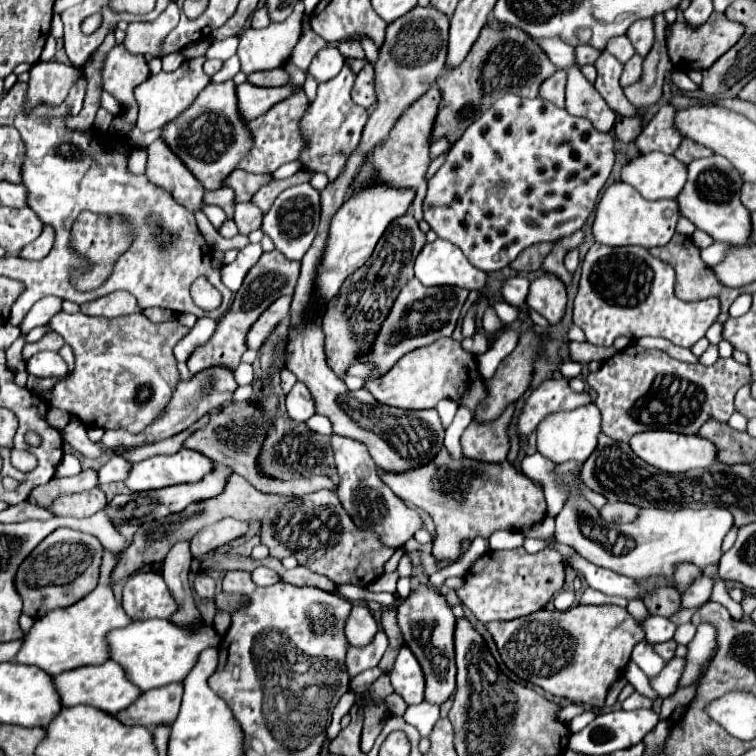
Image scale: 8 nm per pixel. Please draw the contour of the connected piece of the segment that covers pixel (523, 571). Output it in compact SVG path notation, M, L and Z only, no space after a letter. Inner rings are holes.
M523 548L485 552L465 572L463 584L455 590L459 600L473 612L479 622L515 620L529 616L547 606L565 582L565 564L559 552L545 548L537 554L527 554Z

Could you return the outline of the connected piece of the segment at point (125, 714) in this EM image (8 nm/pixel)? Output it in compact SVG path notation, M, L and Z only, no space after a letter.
M171 682L167 686L141 692L141 696L127 706L127 710L119 710L119 714L113 716L127 726L151 728L159 724L171 724L177 718L181 696L183 686L179 682Z

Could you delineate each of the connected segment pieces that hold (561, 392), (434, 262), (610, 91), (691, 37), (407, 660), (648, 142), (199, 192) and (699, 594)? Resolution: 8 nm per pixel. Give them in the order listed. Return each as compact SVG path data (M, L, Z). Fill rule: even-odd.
M551 378L545 380L527 400L521 416L519 416L519 432L527 436L535 430L535 426L553 412L573 410L583 404L591 404L589 392L575 392L569 388L567 378Z
M441 238L423 246L415 260L415 276L425 286L463 286L469 290L483 290L487 284L487 272L475 268L455 244Z
M603 50L603 54L595 60L595 68L597 68L597 82L595 82L597 92L609 102L609 106L615 112L629 116L629 112L633 112L633 104L625 98L623 88L619 86L623 64L607 50Z
M711 14L711 18L699 26L687 26L681 22L675 22L671 26L671 36L667 40L667 50L671 56L671 62L675 64L675 68L679 70L707 70L711 68L733 44L737 44L737 40L743 36L743 26L739 26L737 22L731 22L725 18L725 14Z
M401 646L395 666L391 670L391 686L395 694L399 694L407 704L421 704L425 698L425 674L421 664L409 650L409 646Z
M663 106L661 112L657 112L657 116L645 126L645 130L639 134L639 138L635 140L635 144L639 146L641 154L647 152L663 152L663 154L673 154L681 140L679 134L675 134L675 126L673 126L673 116L675 116L675 108L673 106Z
M155 140L147 146L145 176L149 182L167 190L189 212L195 214L203 208L203 186L199 186L199 180L191 176L187 168L183 168L183 162L179 162L179 158L175 158L175 154L171 154L161 140Z
M701 574L701 578L695 580L693 584L689 584L689 588L681 594L681 598L683 598L681 610L685 610L685 608L699 608L701 604L707 602L709 596L711 596L711 578Z

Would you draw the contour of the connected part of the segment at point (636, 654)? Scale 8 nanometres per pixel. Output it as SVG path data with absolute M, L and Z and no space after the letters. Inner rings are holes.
M645 640L635 646L631 658L637 662L637 666L645 672L645 676L647 676L649 680L655 678L655 676L659 676L659 672L661 672L663 666L665 666L663 658L661 658L659 654L655 654L655 650L653 650L651 646L647 646Z

